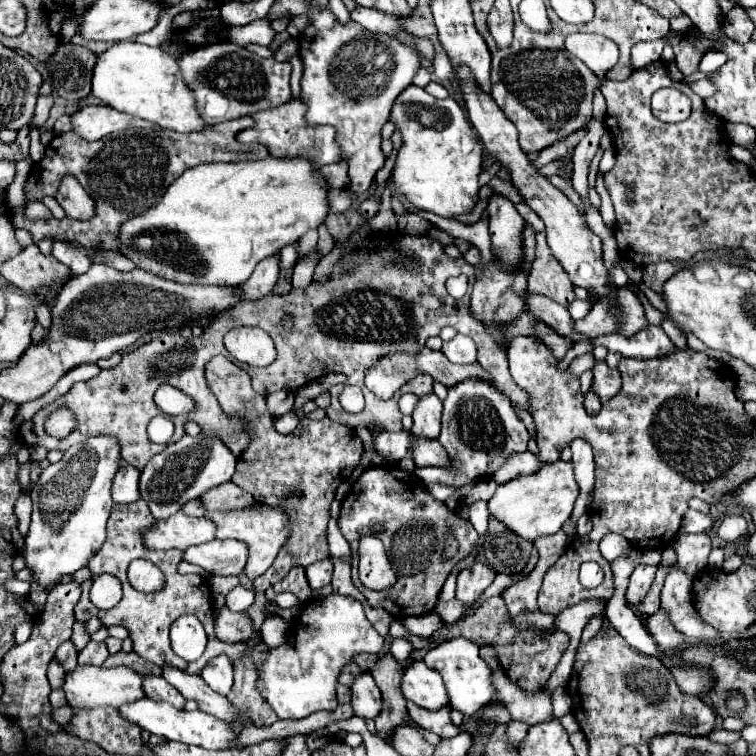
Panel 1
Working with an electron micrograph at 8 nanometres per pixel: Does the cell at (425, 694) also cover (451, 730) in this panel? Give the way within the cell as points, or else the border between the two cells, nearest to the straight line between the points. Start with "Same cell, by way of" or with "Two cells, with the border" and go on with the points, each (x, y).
Two cells, with the border (406, 700), (413, 701), (414, 704), (419, 705), (423, 709), (429, 709), (429, 711), (438, 711), (443, 709), (443, 707), (450, 706)

